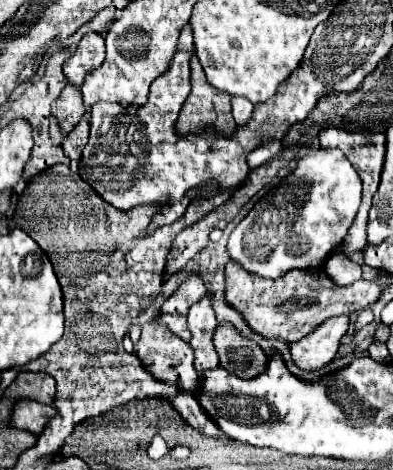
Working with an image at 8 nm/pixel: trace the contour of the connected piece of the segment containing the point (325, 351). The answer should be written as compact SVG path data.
M339 317L323 321L315 331L291 347L291 361L301 371L321 371L339 351Z

